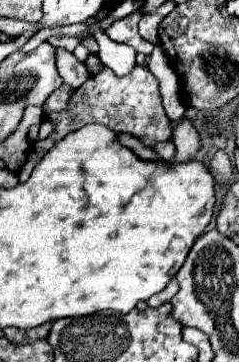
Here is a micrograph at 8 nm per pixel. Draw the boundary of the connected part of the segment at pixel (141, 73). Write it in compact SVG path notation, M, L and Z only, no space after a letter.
M136 65L132 69L132 73L128 73L124 77L114 75L114 71L110 71L110 69L102 69L98 75L90 75L88 81L70 95L68 107L64 111L48 111L46 113L46 119L54 123L54 131L48 135L48 139L32 143L32 147L30 147L32 151L28 153L24 165L18 173L20 181L26 181L30 177L32 169L40 163L40 159L48 153L48 149L54 143L58 143L62 137L66 137L68 133L88 125L88 123L102 123L102 125L110 127L114 133L132 135L132 137L140 139L150 149L160 141L168 141L170 133L172 133L170 121L168 121L164 107L160 103L162 103L162 97L158 91L158 81L144 65Z

